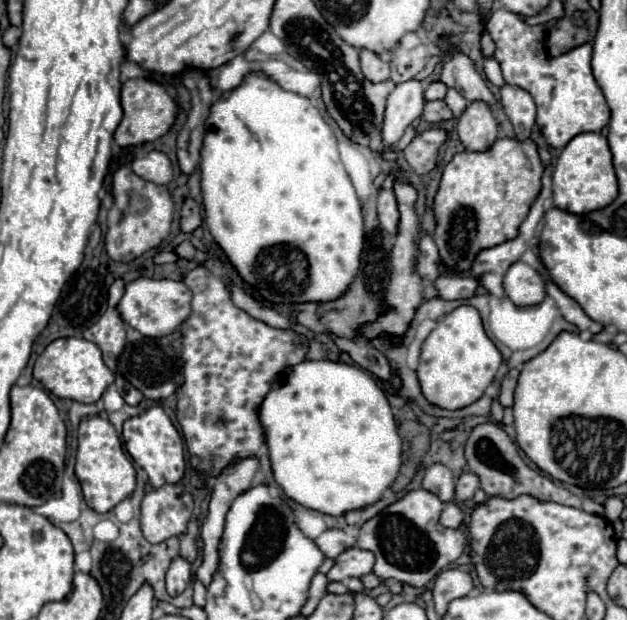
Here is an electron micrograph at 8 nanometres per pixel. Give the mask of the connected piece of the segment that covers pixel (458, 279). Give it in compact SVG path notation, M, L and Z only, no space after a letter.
M442 276L434 282L434 286L444 300L464 300L472 298L480 284L472 276Z

